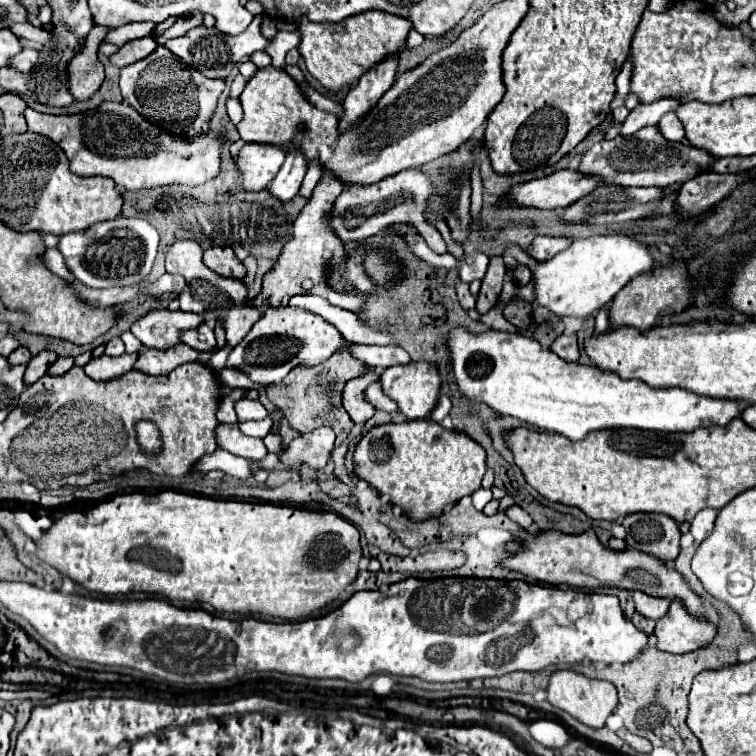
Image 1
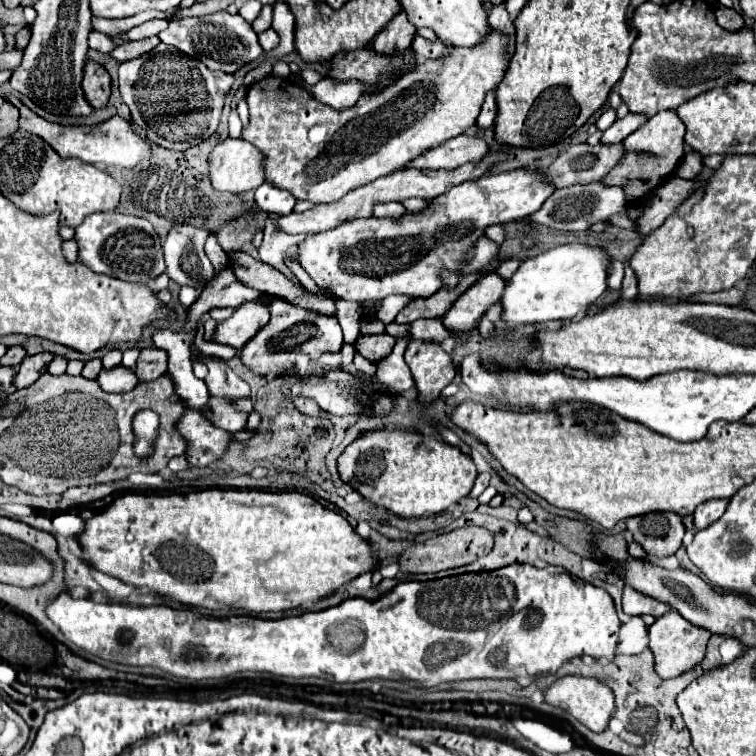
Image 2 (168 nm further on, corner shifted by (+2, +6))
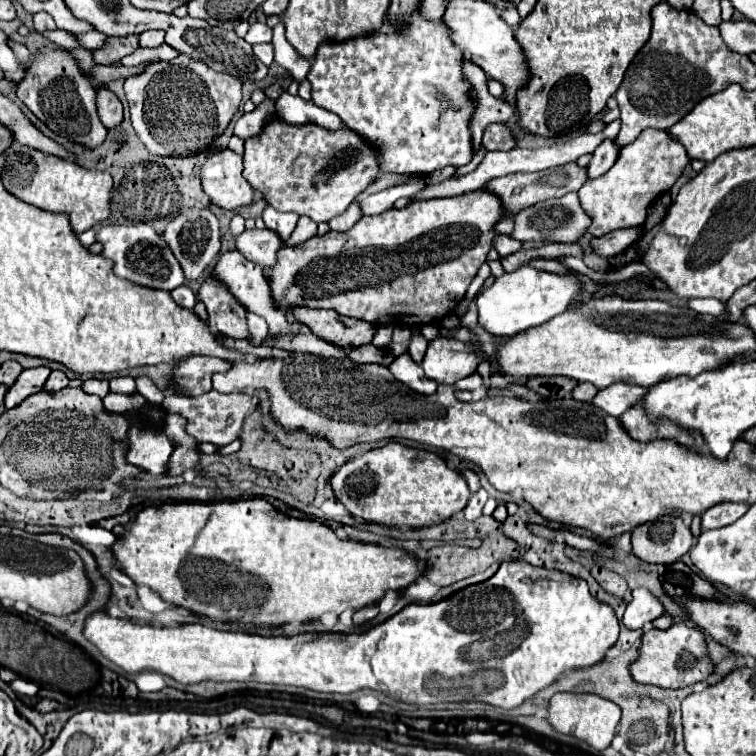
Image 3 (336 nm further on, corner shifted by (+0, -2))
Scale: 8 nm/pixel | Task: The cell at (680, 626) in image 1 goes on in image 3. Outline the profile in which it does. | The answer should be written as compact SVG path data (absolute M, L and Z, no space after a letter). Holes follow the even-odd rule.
M673 623L667 631L661 631L657 627L645 631L641 637L639 655L629 667L633 681L663 689L681 689L697 681L705 681L713 673L713 669L715 663L709 659L705 635L699 629L689 627L685 623Z

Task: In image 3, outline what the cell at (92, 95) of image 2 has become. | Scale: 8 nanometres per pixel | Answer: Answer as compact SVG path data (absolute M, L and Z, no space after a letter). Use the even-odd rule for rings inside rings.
M109 89L97 91L97 111L107 129L113 129L123 121L123 105Z

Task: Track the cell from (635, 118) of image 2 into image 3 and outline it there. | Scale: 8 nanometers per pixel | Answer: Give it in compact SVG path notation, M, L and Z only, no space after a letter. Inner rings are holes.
M607 139L605 143L601 143L601 147L597 147L597 151L593 151L593 157L587 165L587 179L591 181L591 179L597 179L603 173L607 173L613 167L617 155L619 155L619 149L613 147L613 141Z

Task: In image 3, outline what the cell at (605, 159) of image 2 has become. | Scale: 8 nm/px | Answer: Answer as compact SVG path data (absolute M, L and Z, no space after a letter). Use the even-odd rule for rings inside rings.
M569 163L569 165L551 167L547 171L537 171L537 173L513 173L513 175L505 175L505 177L495 177L485 185L485 189L495 193L501 199L503 213L507 217L513 217L513 215L517 215L517 211L531 207L539 201L561 197L569 191L579 191L579 187L583 183L585 183L585 169L577 167L575 163Z

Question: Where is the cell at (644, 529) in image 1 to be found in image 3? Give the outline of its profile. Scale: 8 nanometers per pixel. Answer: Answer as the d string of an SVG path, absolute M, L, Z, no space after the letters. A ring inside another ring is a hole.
M663 515L657 521L635 527L631 545L639 559L669 565L693 547L693 535L679 515Z

